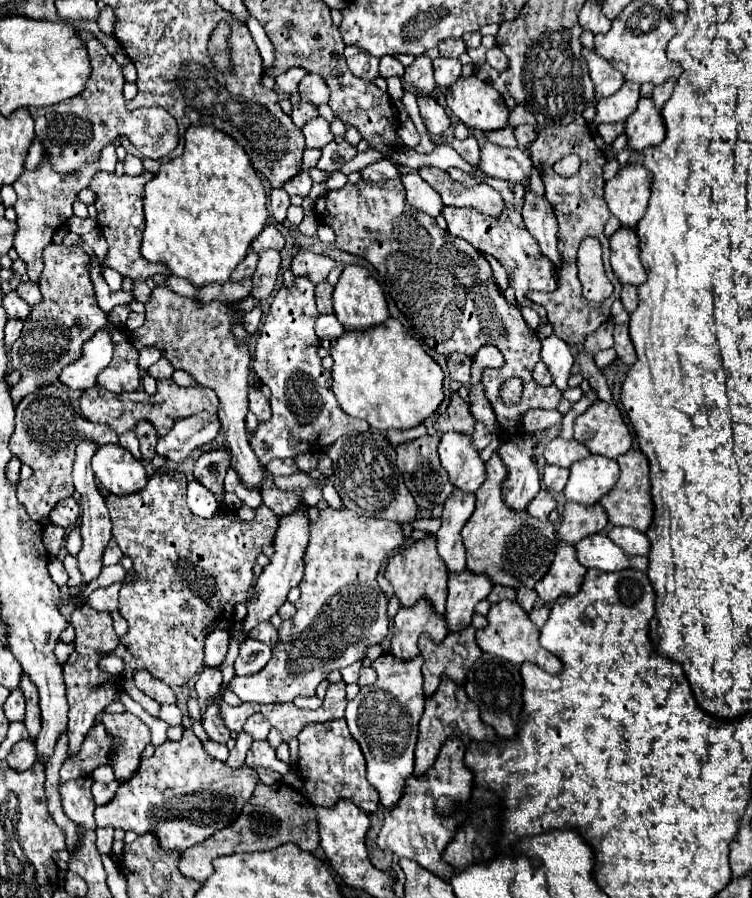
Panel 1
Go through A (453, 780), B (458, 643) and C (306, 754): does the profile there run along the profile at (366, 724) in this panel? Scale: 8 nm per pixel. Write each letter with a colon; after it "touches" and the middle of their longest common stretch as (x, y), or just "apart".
A: touches (402, 792)
B: touches (422, 675)
C: touches (364, 758)

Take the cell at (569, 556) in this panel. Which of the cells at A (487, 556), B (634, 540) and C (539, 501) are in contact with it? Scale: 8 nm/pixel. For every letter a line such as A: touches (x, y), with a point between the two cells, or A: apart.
A: touches (548, 568)
B: apart
C: apart

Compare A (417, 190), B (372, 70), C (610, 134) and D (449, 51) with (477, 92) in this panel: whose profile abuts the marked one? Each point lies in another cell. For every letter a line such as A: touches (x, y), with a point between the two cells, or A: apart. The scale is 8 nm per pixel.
A: apart
B: apart
C: apart
D: apart

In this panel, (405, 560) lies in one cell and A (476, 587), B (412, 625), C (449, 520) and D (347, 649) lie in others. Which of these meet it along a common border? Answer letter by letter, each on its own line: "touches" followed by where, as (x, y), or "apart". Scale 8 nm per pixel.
A: touches (447, 594)
B: touches (427, 602)
C: touches (440, 555)
D: touches (395, 553)

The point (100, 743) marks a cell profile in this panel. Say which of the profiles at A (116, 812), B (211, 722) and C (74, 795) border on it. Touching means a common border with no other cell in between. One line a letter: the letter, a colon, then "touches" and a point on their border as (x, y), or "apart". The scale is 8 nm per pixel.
A: apart
B: apart
C: touches (75, 777)

